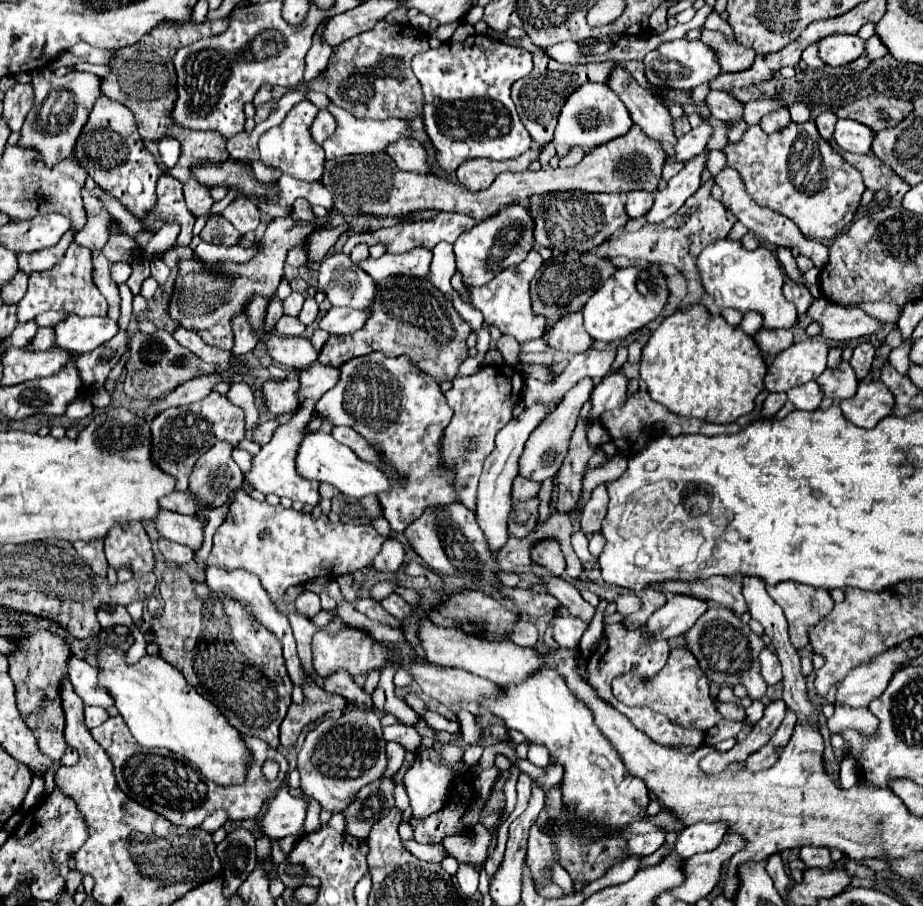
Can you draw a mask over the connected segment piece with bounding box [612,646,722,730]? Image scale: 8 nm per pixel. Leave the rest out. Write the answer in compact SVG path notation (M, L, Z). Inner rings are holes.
M684 646L672 648L670 658L666 666L660 670L660 674L652 680L640 680L636 676L618 676L612 682L614 696L626 704L626 706L648 706L660 714L666 714L672 722L682 724L686 728L700 728L710 730L722 720L722 714L712 706L710 692L708 692L708 678L698 666L698 660L686 650Z

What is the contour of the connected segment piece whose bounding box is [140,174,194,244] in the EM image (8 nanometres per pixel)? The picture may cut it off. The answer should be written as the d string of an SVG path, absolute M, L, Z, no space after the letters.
M162 174L156 188L156 206L140 218L142 224L152 224L156 220L162 220L164 224L178 224L180 236L178 244L190 244L192 230L194 230L194 216L188 212L184 198L182 198L182 182L176 182L174 176Z

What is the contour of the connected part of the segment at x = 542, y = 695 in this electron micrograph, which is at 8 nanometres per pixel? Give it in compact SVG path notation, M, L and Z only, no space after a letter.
M540 670L522 684L506 686L504 694L500 698L484 700L482 706L488 712L492 712L494 716L498 716L506 724L506 728L518 730L530 742L542 744L550 750L550 758L554 758L554 762L564 768L564 778L560 782L562 808L592 808L592 812L588 812L584 820L598 824L602 830L602 836L592 840L582 834L574 834L564 822L560 822L560 824L548 822L546 828L540 828L538 824L534 824L530 828L528 858L526 858L526 864L528 864L532 880L534 880L534 888L538 890L546 884L552 884L552 868L556 862L572 876L574 882L582 882L582 884L590 884L590 882L602 878L610 866L624 862L628 858L628 840L622 836L622 830L626 826L630 826L632 822L646 818L646 808L650 804L650 792L640 778L632 776L626 770L626 766L624 766L622 758L618 756L618 752L614 750L614 746L610 746L610 742L606 742L606 738L602 738L600 730L594 726L592 712L578 698L574 698L574 694L564 684L562 676L556 670Z

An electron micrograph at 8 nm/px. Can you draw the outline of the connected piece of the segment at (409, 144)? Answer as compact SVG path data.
M402 138L394 144L388 146L386 150L392 160L396 162L396 166L400 170L406 172L414 172L414 174L428 174L432 172L430 164L428 164L428 152L424 150L424 146L412 138Z

